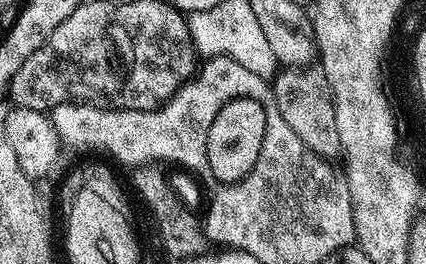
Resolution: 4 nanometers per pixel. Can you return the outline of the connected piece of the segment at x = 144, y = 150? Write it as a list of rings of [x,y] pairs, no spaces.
[[[206,57],[193,77],[182,84],[168,102],[155,110],[115,110],[100,104],[66,104],[56,106],[51,114],[55,128],[66,147],[74,146],[77,150],[102,150],[103,153],[110,154],[115,161],[129,166],[128,168],[153,164],[161,160],[157,158],[166,158],[169,162],[178,162],[179,165],[194,170],[202,183],[209,184],[209,166],[205,166],[205,150],[201,150],[201,146],[205,146],[205,130],[209,130],[209,122],[213,122],[213,110],[217,110],[217,102],[225,102],[225,98],[233,99],[233,94],[265,98],[265,106],[277,106],[270,83],[264,77],[248,71],[231,58]]]

